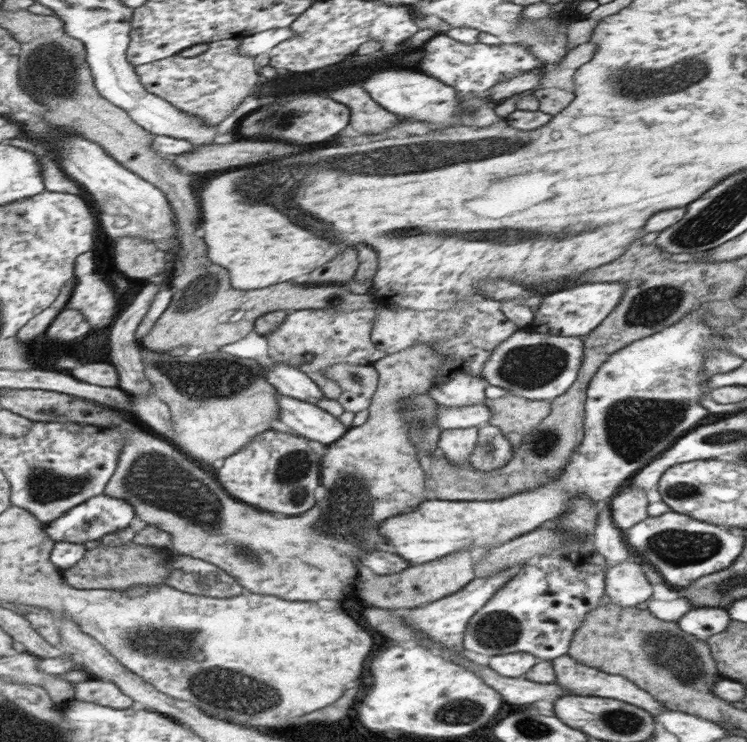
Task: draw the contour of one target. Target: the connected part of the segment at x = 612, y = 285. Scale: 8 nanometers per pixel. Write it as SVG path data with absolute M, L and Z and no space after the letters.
M596 282L582 284L570 289L558 289L558 292L543 296L540 307L534 313L532 322L521 330L556 334L570 337L585 337L616 308L616 305L627 289L624 282Z

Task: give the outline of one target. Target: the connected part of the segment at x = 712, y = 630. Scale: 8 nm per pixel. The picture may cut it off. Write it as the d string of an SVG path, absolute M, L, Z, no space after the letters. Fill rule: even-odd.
M696 607L684 614L676 624L682 626L682 630L688 634L706 641L710 636L726 630L728 622L730 622L728 614L724 610L720 610L720 608Z

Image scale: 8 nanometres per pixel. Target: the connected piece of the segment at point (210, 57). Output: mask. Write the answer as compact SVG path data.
M224 39L209 43L209 48L194 58L176 55L137 67L145 87L161 98L174 103L182 113L202 120L206 127L218 125L234 114L245 98L258 93L267 79L261 76L257 58L241 54L241 39Z

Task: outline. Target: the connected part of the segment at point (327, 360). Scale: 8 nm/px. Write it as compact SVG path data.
M376 308L352 311L306 309L289 312L289 316L278 325L278 329L274 329L274 332L265 336L269 360L282 361L290 366L298 367L314 384L318 385L326 398L337 400L342 394L341 386L326 375L326 370L340 362L366 366L381 360L384 354L378 352L378 346L370 342L370 330L373 330L377 318Z

